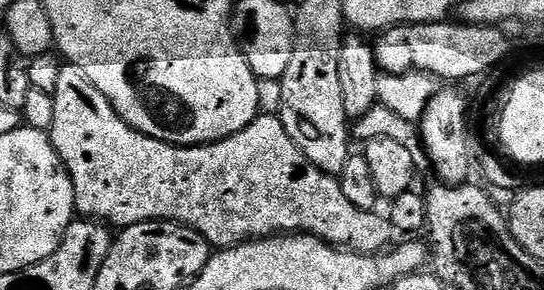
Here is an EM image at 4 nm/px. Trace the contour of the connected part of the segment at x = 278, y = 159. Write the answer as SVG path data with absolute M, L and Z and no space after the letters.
M64 63L61 74L57 74L57 86L52 95L52 100L53 122L49 135L57 154L63 159L63 164L71 175L73 190L75 191L75 211L80 217L97 220L119 230L150 220L173 220L177 224L183 224L186 228L200 232L207 239L212 249L215 250L232 248L234 244L243 244L246 240L261 240L265 236L306 234L324 240L326 244L333 244L337 248L346 248L352 252L378 254L390 249L396 239L397 233L392 228L390 219L386 215L379 216L378 211L362 212L360 208L353 206L353 202L349 202L349 198L345 198L345 190L341 190L339 180L330 176L327 172L322 172L313 162L309 162L309 158L305 158L305 154L295 145L293 138L289 138L289 134L283 123L279 121L278 115L261 114L249 126L245 126L245 130L241 130L224 140L218 140L216 144L201 144L194 148L181 148L161 142L157 138L149 138L135 128L131 128L119 117L117 110L113 110L109 98L105 98L105 94L101 94L101 90L97 90L97 86L93 86L93 82L89 82L89 78L85 78L85 74L81 74L81 70L72 64Z

